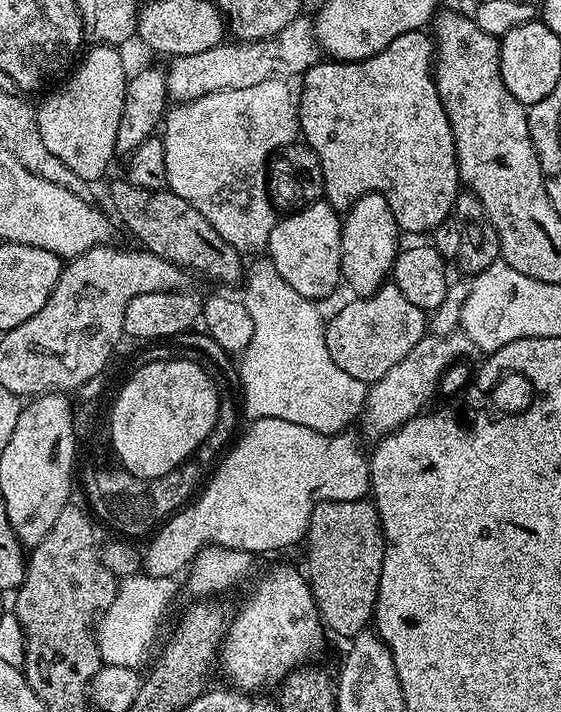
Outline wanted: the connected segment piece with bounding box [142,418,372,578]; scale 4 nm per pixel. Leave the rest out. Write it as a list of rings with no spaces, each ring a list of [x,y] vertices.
[[[280,418],[253,420],[247,426],[249,428],[244,433],[239,433],[240,441],[238,436],[235,443],[223,453],[222,459],[215,465],[217,468],[212,481],[210,476],[194,502],[183,510],[173,512],[155,529],[151,537],[153,540],[148,544],[148,552],[146,548],[142,556],[142,568],[147,575],[179,577],[179,572],[183,573],[196,555],[209,546],[233,548],[253,554],[288,548],[307,537],[310,514],[314,514],[314,506],[321,500],[350,502],[363,500],[369,495],[372,486],[370,460],[366,452],[360,449],[351,430],[343,430],[335,435],[319,433],[318,430]]]

